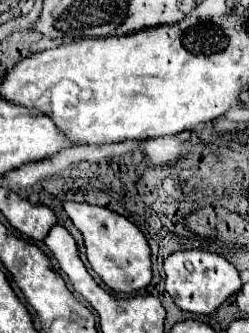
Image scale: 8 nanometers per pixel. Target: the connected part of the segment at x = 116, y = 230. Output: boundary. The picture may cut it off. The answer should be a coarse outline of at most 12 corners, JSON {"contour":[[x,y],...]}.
{"contour":[[66,202],[92,270],[114,292],[152,280],[150,246],[128,218]]}

